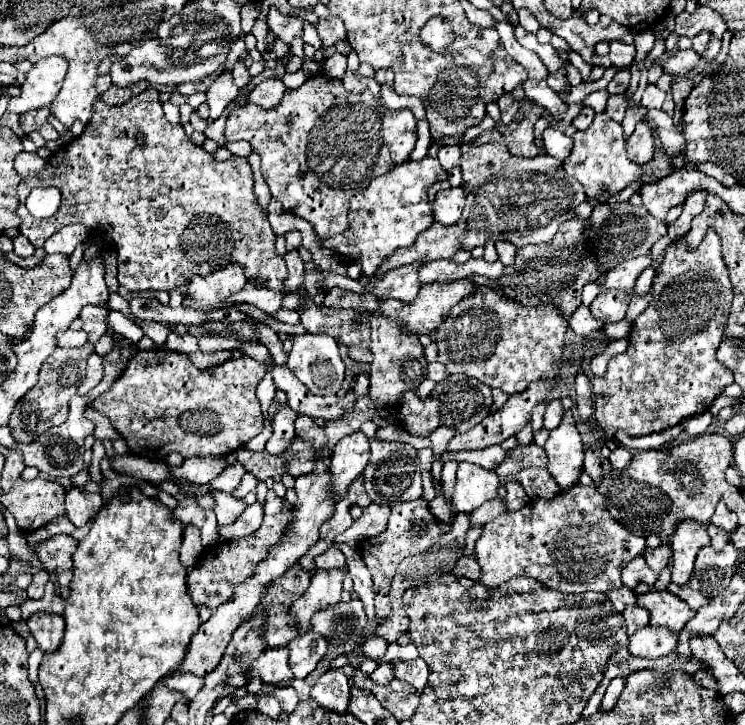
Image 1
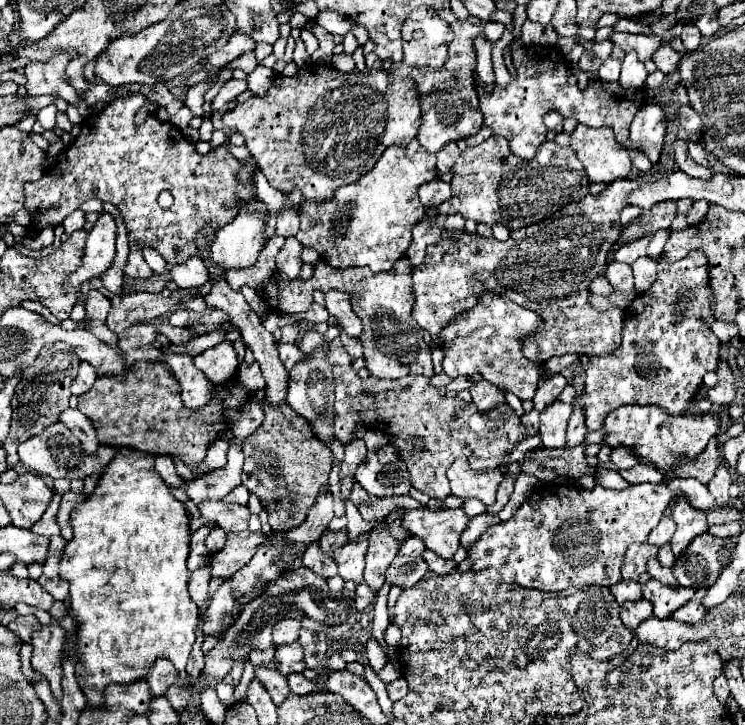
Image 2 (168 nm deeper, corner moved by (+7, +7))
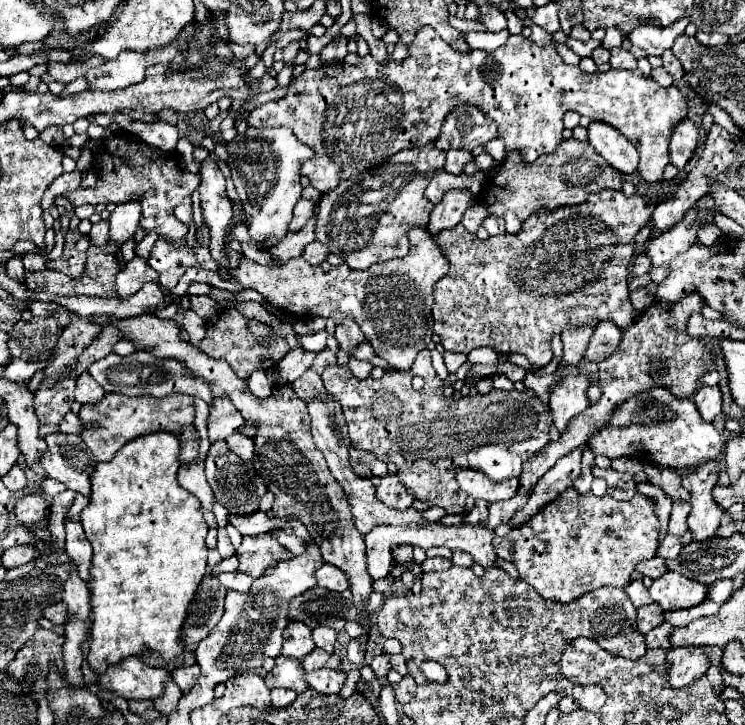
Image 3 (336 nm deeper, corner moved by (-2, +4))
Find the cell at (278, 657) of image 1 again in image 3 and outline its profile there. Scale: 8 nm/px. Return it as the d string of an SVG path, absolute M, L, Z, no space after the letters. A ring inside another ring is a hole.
M315 648L313 652L309 652L303 660L301 660L301 666L305 672L313 672L313 670L321 670L321 668L335 668L335 670L341 670L339 668L339 658L335 654L327 654L325 650L321 648Z

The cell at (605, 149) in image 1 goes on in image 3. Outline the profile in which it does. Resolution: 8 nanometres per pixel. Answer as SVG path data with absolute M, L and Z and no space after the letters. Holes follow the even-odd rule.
M603 122L589 124L589 144L601 154L617 172L633 174L639 166L639 154L635 146L613 126Z

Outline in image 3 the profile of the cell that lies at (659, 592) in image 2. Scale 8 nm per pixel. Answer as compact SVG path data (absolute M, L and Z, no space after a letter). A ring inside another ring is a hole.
M665 572L661 578L653 580L649 594L653 602L657 602L665 612L667 610L679 610L679 608L691 608L705 600L707 586L689 580L675 572Z

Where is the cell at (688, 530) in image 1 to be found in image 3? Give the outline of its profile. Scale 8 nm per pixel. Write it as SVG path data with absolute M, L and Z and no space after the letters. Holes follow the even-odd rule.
M707 462L699 470L683 478L683 488L691 494L691 514L687 518L687 524L689 532L693 534L693 542L713 538L719 528L723 510L713 502L711 496L711 488L717 484L717 476L719 464Z

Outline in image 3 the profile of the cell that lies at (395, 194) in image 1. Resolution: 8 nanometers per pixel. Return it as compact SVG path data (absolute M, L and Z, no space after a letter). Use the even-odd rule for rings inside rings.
M427 144L423 148L409 148L401 150L391 160L383 162L381 166L359 174L355 178L339 182L337 188L321 196L319 210L317 210L317 226L315 226L315 240L325 244L331 254L345 260L355 270L365 270L373 264L403 258L409 252L409 232L411 228L425 228L429 214L433 210L433 204L423 196L423 190L427 188L431 176L439 170L443 170L445 164L445 152L437 150L435 144Z

